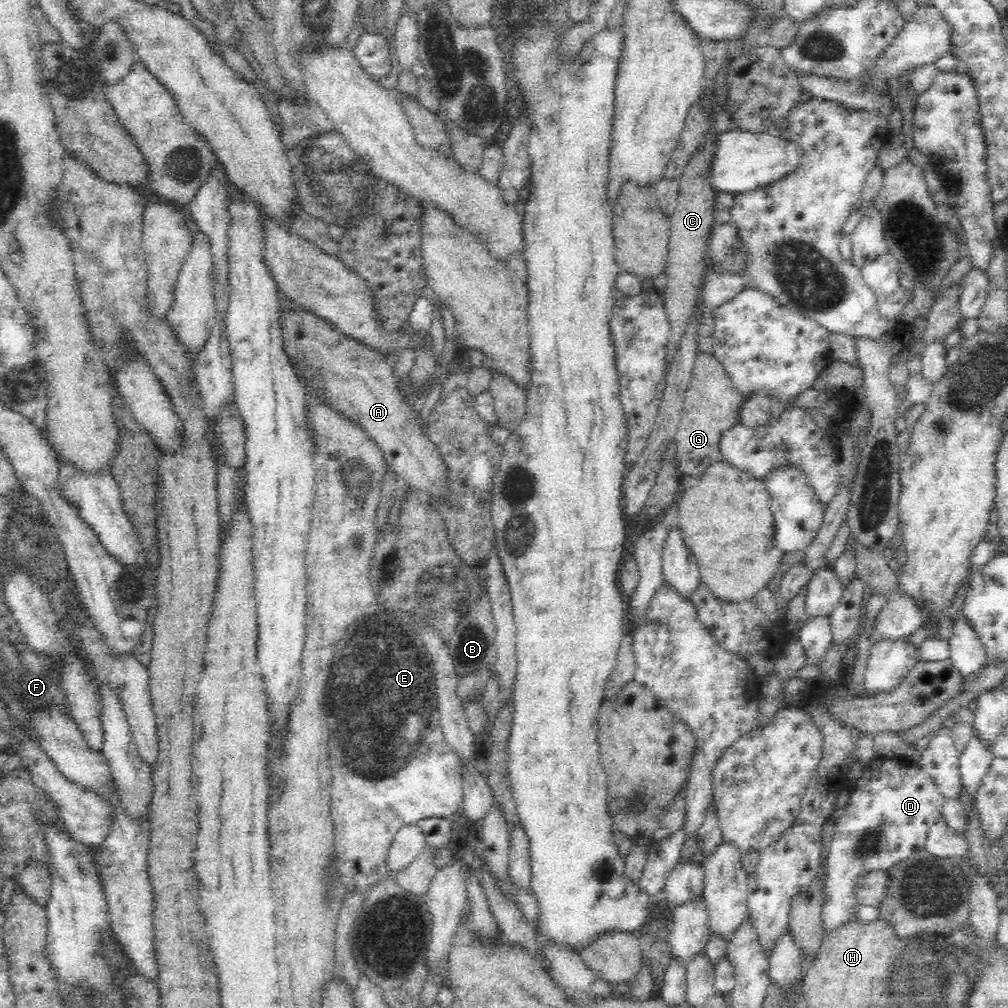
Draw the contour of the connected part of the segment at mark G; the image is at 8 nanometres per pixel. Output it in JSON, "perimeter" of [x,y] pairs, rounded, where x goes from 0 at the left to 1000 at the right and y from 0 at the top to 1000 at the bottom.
{"perimeter":[[[691,350],[679,387],[676,415],[672,421],[672,462],[680,476],[689,475],[706,458],[717,454],[714,438],[717,429],[735,419],[739,395],[727,383],[716,362],[707,352]]]}

